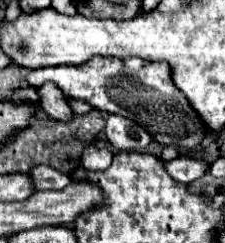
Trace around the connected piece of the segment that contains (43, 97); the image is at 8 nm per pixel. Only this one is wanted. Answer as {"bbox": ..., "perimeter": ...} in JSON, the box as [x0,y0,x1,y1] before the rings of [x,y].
{"bbox":[37,81,73,121],"perimeter":[[[51,81],[43,83],[43,85],[37,89],[37,93],[39,93],[39,105],[41,105],[41,109],[43,109],[51,119],[69,121],[69,119],[73,117],[73,111],[71,111],[71,107],[69,107],[65,95],[61,93],[61,89],[59,89],[55,83],[51,83]]]}

